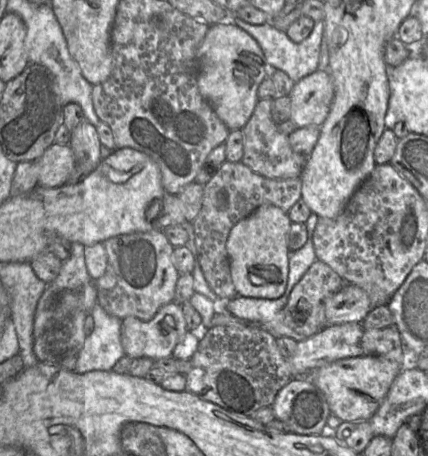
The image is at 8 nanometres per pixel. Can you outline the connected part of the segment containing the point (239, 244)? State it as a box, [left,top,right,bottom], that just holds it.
[226,203,291,299]

